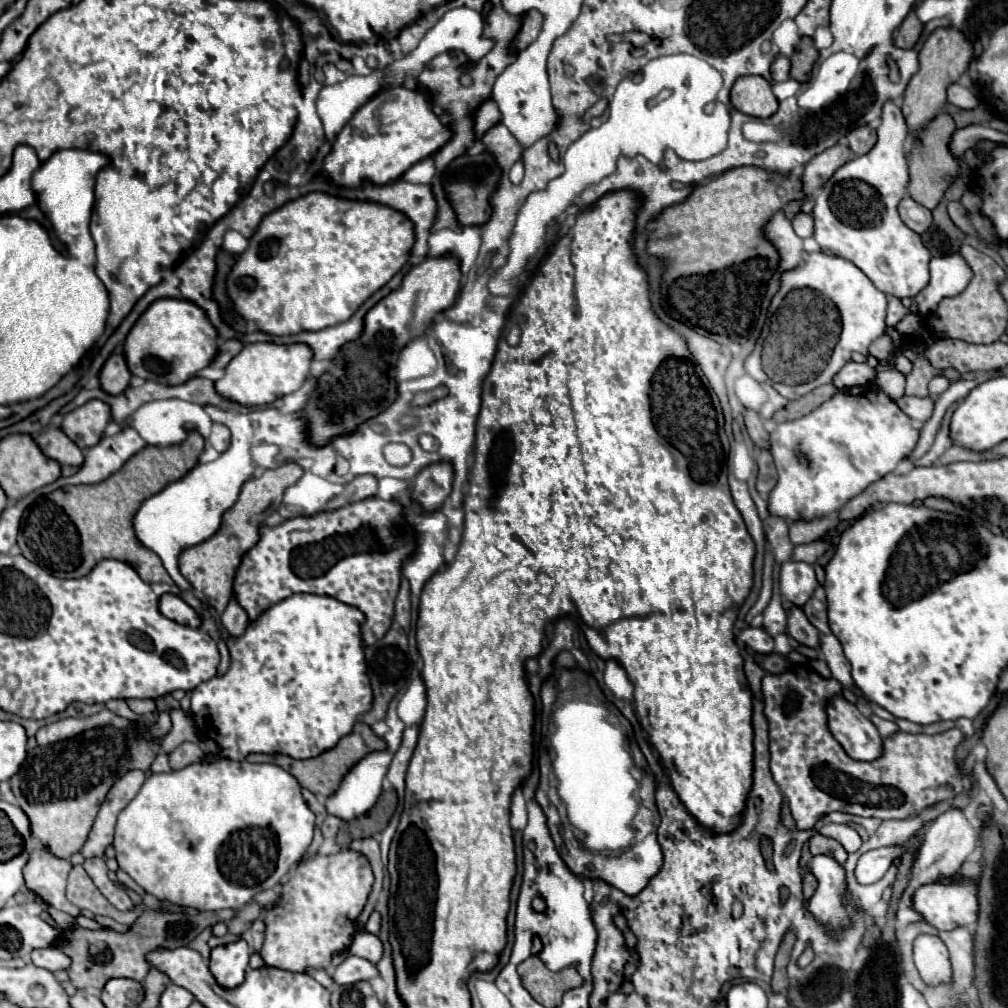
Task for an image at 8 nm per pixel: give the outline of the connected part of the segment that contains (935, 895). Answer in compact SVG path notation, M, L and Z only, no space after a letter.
M965 861L959 869L959 879L953 883L932 883L917 889L913 897L913 907L939 931L949 931L961 925L973 925L977 921L977 893L979 893L979 877L983 865L979 861Z

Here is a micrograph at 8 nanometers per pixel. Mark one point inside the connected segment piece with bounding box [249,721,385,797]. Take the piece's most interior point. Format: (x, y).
(321, 775)

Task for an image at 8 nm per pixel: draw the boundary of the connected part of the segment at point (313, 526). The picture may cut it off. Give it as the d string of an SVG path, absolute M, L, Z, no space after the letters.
M367 497L365 501L349 503L335 511L321 511L315 515L295 515L281 521L275 527L261 525L259 543L249 549L235 573L233 597L255 621L271 605L287 599L295 591L335 597L341 603L353 605L365 613L365 623L361 625L363 647L379 641L393 621L393 603L399 591L399 577L405 561L417 551L417 533L403 519L403 507L397 501L383 501L379 497Z

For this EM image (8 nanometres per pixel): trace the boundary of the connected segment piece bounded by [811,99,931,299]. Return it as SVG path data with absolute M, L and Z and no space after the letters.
M895 101L883 105L881 125L875 147L853 161L847 161L821 187L815 207L815 241L821 251L853 261L879 291L887 295L915 297L929 283L931 253L923 247L921 237L911 231L899 217L897 205L907 195L907 159L905 141L909 137L907 121Z

